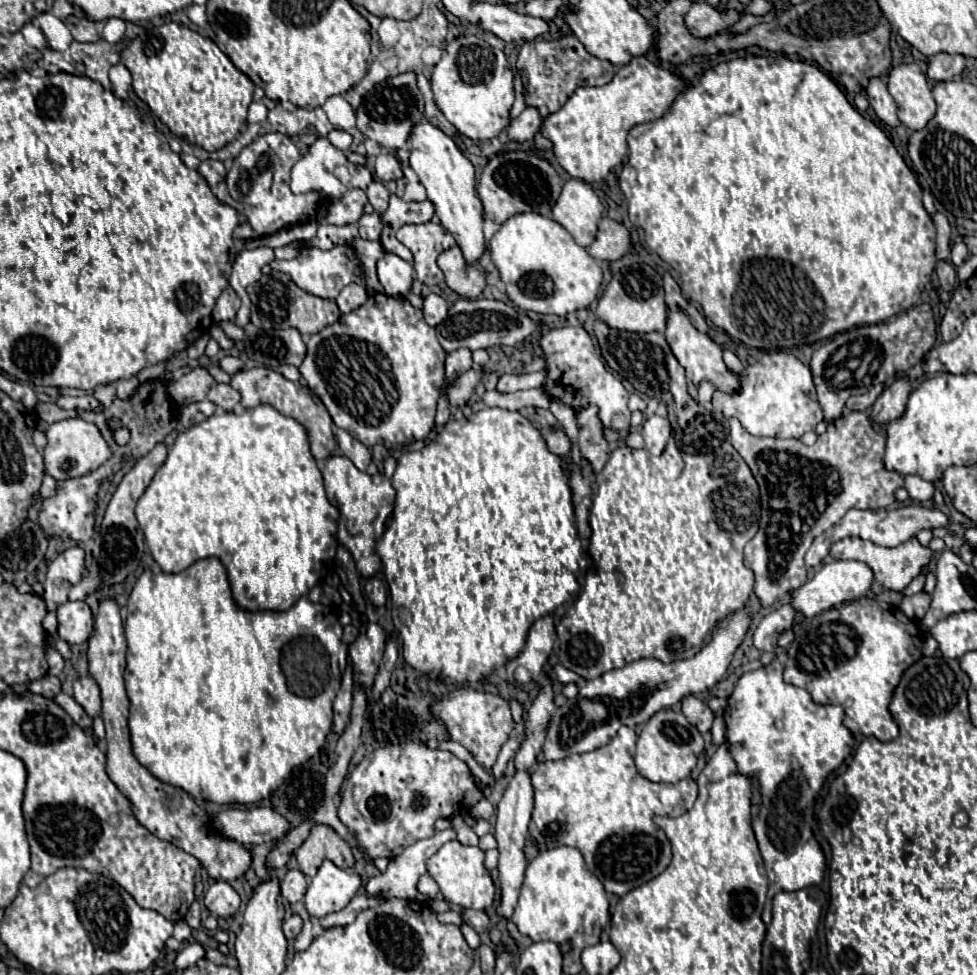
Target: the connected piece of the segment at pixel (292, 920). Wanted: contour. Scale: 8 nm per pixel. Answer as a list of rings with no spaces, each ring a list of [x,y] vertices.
[[[292,914],[286,922],[284,922],[284,934],[288,940],[294,940],[302,930],[302,918],[298,914]]]

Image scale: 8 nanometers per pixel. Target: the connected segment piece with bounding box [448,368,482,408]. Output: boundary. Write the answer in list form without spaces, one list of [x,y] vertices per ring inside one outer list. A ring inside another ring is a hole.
[[[470,368],[468,372],[464,372],[452,386],[448,386],[448,400],[450,400],[450,406],[462,408],[462,406],[470,400],[472,392],[474,392],[474,388],[478,386],[480,380],[482,380],[482,372],[480,372],[480,370]]]

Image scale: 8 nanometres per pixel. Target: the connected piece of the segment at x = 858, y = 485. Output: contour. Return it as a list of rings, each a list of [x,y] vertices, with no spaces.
[[[846,412],[840,418],[828,424],[828,430],[818,436],[814,446],[804,446],[800,440],[780,440],[780,438],[758,438],[748,434],[738,420],[730,420],[730,436],[732,446],[740,452],[740,456],[750,466],[752,474],[760,486],[760,500],[762,500],[762,518],[760,530],[756,536],[746,544],[744,562],[754,572],[756,584],[754,594],[760,598],[762,606],[772,606],[784,602],[792,590],[800,588],[806,580],[806,566],[804,554],[812,544],[812,526],[834,526],[844,512],[850,508],[860,510],[878,510],[886,508],[896,502],[894,492],[904,486],[904,480],[896,472],[888,472],[882,464],[884,456],[884,436],[876,432],[868,420],[866,412]]]

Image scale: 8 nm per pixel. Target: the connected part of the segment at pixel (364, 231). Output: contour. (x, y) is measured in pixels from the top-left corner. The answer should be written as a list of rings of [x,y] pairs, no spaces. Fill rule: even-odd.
[[[376,212],[374,214],[364,214],[358,220],[358,232],[366,240],[378,240],[380,232],[382,232],[382,220],[380,220],[380,216]]]

